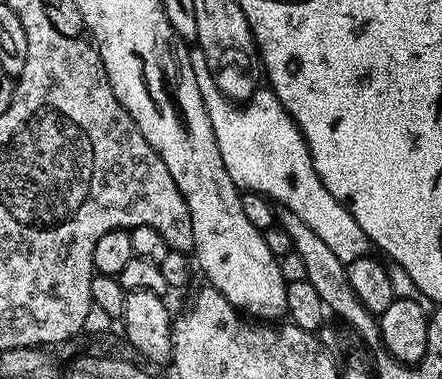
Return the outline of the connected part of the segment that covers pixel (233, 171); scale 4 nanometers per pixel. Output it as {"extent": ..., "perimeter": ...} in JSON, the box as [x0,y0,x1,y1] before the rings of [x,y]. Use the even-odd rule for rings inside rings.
{"extent":[191,47,369,263],"perimeter":[[[198,47],[191,49],[191,62],[193,63],[193,75],[197,75],[197,88],[201,91],[201,97],[205,99],[205,111],[209,111],[209,123],[213,123],[221,159],[229,171],[233,183],[243,191],[252,189],[255,193],[264,193],[267,199],[278,203],[282,208],[293,211],[293,215],[298,215],[333,250],[333,255],[337,255],[337,259],[350,263],[358,257],[368,256],[369,242],[365,231],[361,231],[361,227],[357,227],[357,219],[353,219],[351,211],[337,199],[333,199],[333,195],[329,195],[325,183],[321,183],[321,179],[317,175],[317,167],[313,167],[311,152],[297,123],[291,118],[289,111],[285,111],[281,99],[277,99],[275,92],[270,87],[260,87],[255,90],[254,95],[248,101],[242,103],[230,101],[219,90],[217,83],[213,83],[209,63],[205,63],[205,55]]]}

